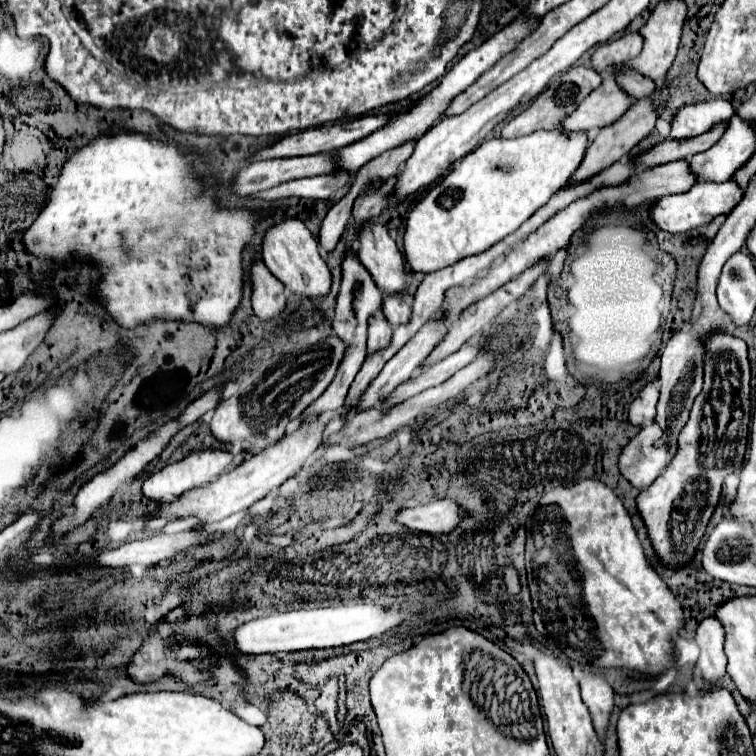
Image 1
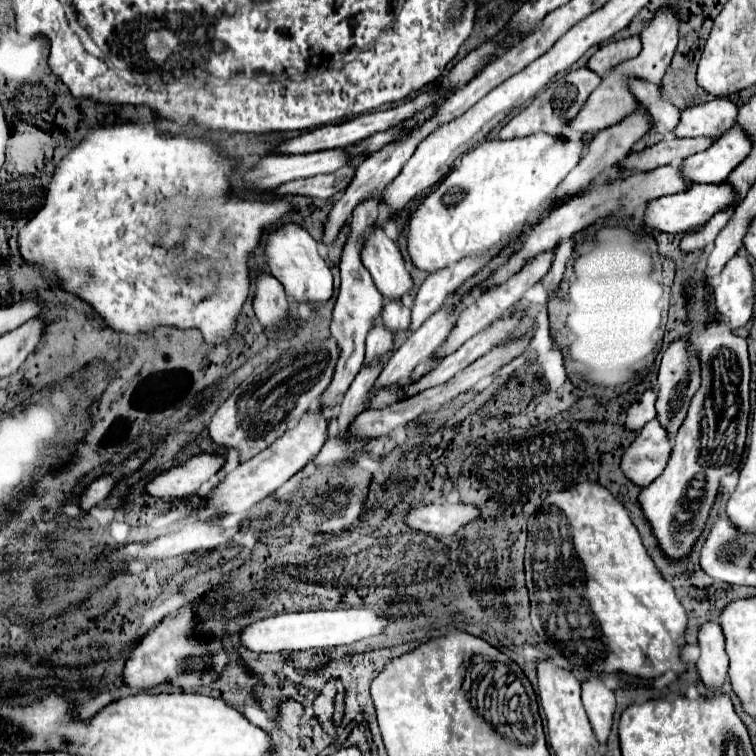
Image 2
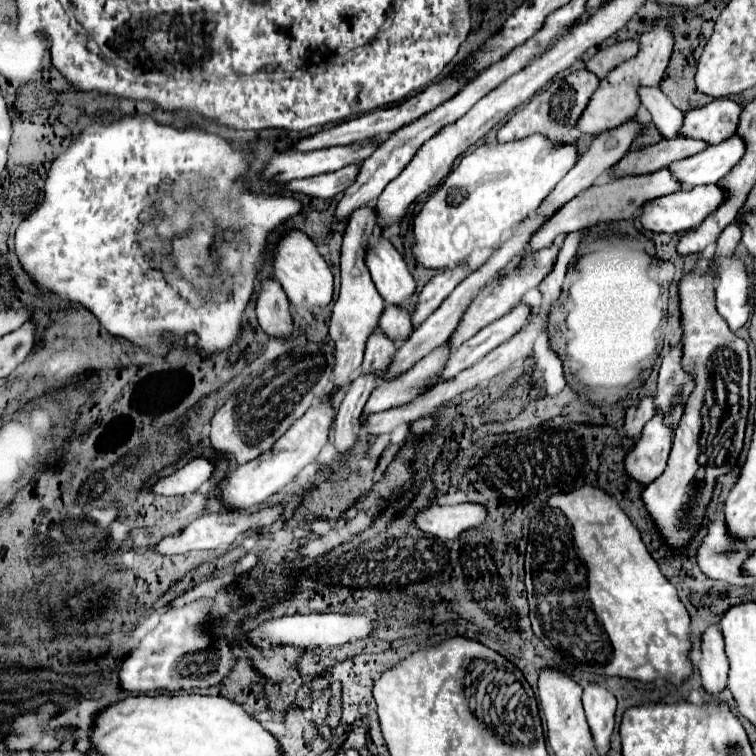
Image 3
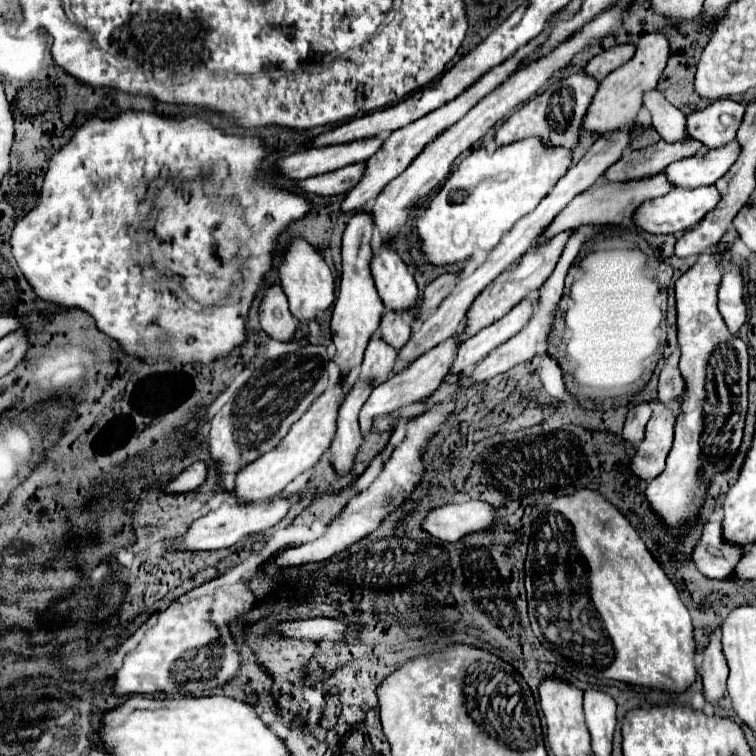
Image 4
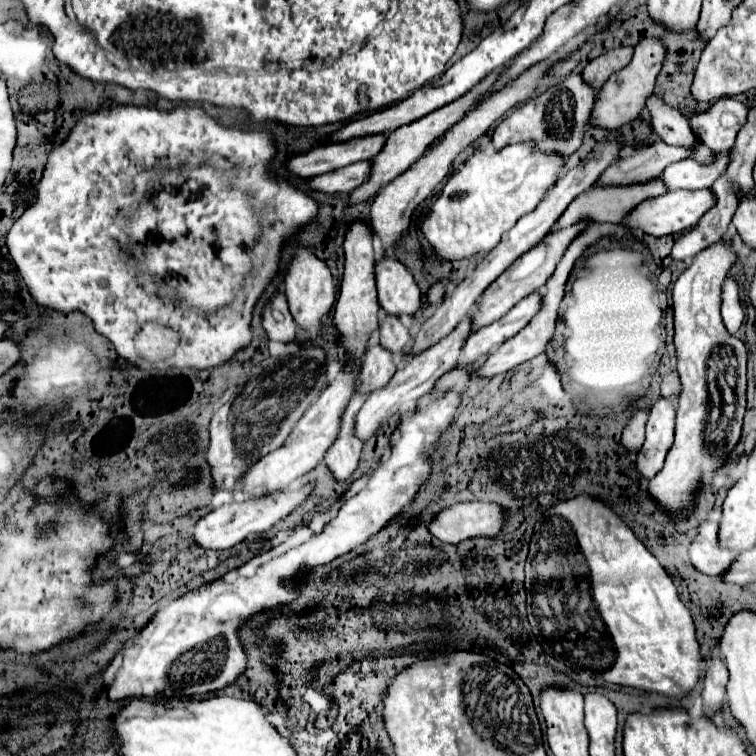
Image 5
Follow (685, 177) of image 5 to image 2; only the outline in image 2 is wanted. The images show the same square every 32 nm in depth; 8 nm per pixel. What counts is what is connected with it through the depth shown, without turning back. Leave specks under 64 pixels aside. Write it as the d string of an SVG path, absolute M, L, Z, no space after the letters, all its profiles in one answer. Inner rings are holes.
M734 122L734 126L716 144L712 144L712 148L682 160L684 176L688 176L692 184L726 182L730 172L750 154L750 150L750 134L738 122Z

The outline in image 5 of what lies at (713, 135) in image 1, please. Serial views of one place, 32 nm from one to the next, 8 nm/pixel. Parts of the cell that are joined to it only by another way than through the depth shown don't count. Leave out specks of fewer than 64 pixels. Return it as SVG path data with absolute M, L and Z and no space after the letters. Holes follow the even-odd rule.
M662 140L632 150L624 154L618 162L614 162L604 174L600 176L600 184L636 184L640 180L654 180L664 168L672 162L690 158L694 148L670 146Z

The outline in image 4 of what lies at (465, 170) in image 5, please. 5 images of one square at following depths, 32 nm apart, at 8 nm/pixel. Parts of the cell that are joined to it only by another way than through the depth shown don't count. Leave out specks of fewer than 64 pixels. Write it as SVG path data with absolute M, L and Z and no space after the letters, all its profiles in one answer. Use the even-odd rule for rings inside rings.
M538 136L504 144L496 150L476 148L458 164L458 168L448 176L440 192L426 204L424 212L416 220L416 232L424 260L432 266L452 266L470 258L474 250L492 250L522 216L530 214L540 204L540 200L556 186L556 182L568 172L570 166L572 150L546 146Z

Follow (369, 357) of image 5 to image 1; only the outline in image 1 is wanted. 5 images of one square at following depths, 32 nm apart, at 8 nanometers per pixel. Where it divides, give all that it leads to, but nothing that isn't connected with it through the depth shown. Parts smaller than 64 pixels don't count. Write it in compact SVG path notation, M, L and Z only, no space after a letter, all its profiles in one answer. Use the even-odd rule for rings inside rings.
M378 310L376 314L370 316L370 326L368 326L368 354L376 352L376 348L384 348L388 340L392 338L392 326L386 320L386 316Z

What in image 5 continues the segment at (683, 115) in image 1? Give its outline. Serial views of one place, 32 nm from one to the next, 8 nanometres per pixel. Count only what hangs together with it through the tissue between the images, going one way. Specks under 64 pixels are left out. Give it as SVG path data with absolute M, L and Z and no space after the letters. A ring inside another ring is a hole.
M720 98L706 112L690 116L690 128L702 144L714 152L722 152L724 148L732 148L746 114L748 108L742 102Z

